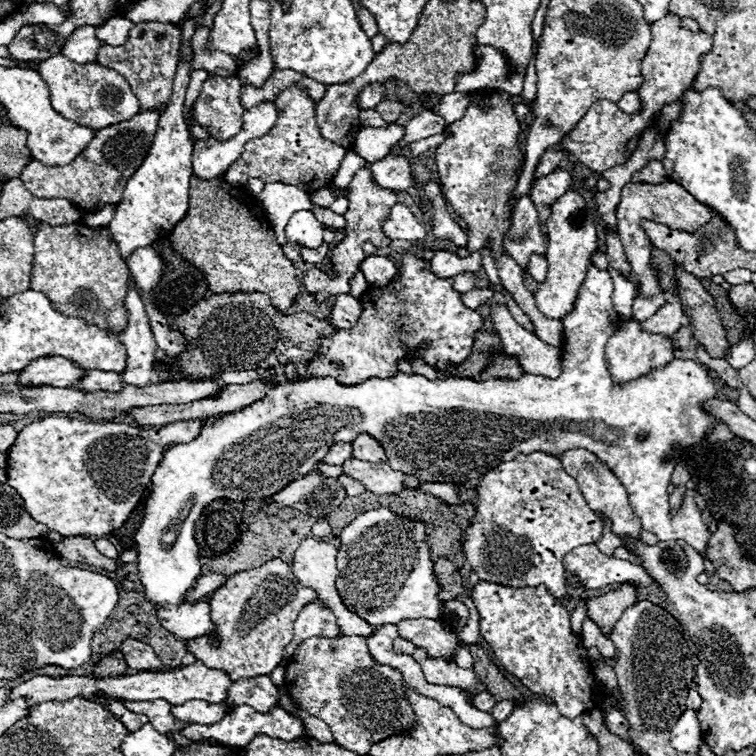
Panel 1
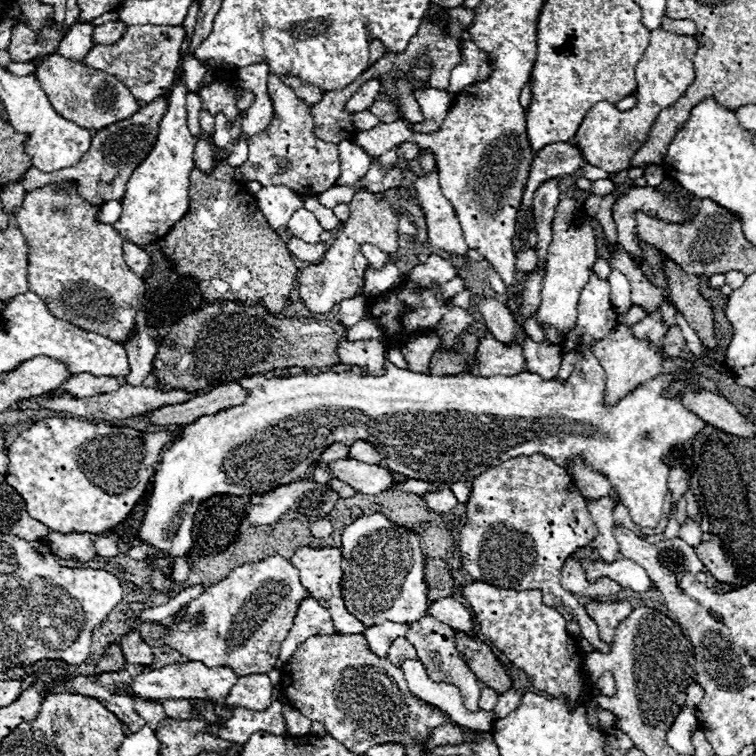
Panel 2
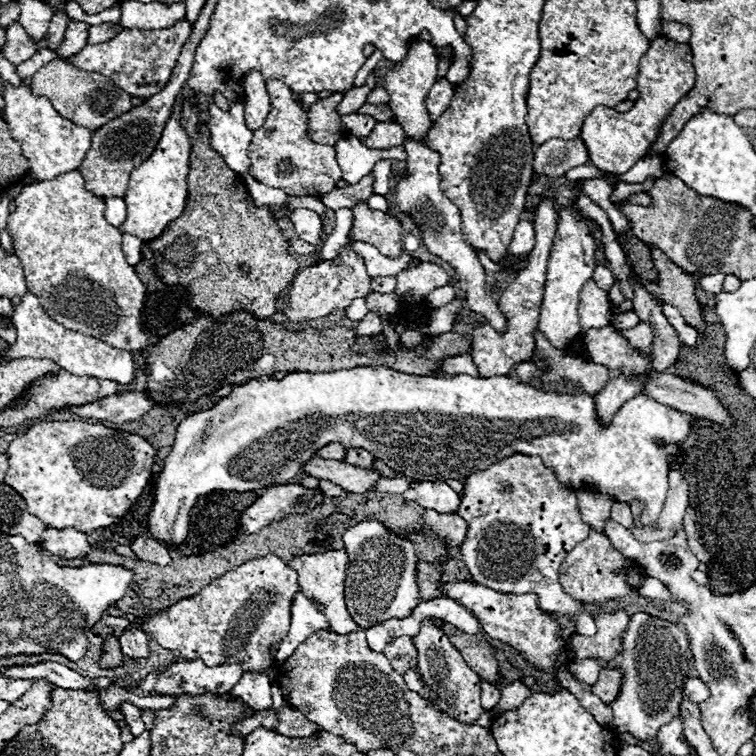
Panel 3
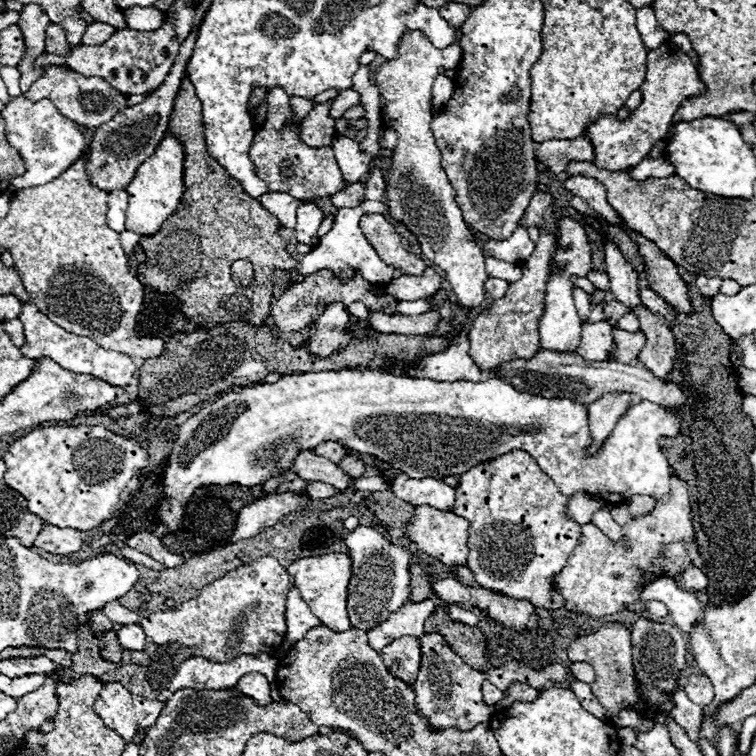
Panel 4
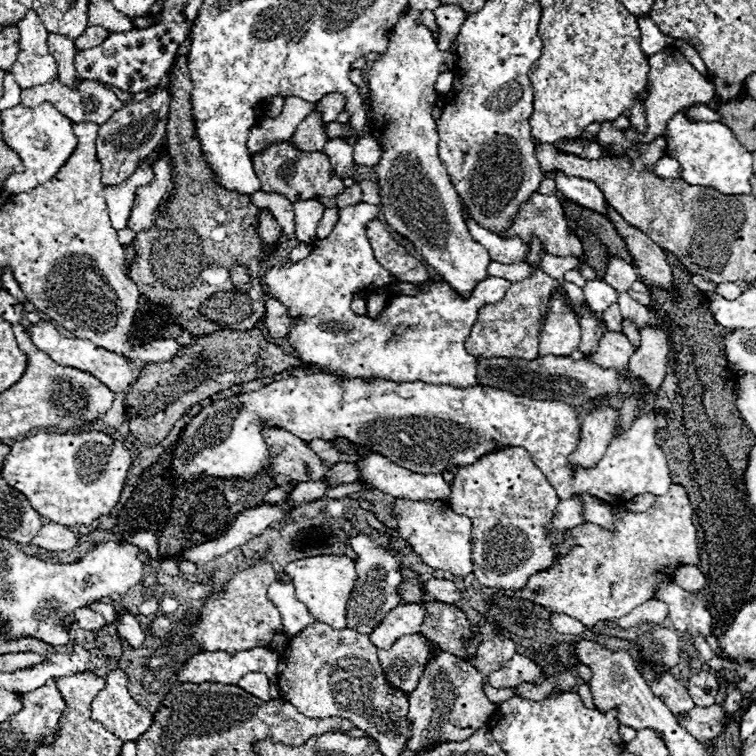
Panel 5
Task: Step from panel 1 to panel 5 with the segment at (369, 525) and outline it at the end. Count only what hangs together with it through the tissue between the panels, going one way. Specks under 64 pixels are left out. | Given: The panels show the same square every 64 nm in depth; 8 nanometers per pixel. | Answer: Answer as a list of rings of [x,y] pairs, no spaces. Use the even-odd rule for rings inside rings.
[[[358,534],[356,538],[350,540],[352,550],[358,554],[356,560],[356,586],[354,592],[350,594],[348,600],[348,616],[346,616],[346,624],[350,630],[358,632],[358,634],[370,634],[384,618],[386,614],[400,604],[400,598],[396,594],[398,584],[402,582],[402,574],[400,574],[400,562],[382,546],[376,546],[368,536]]]

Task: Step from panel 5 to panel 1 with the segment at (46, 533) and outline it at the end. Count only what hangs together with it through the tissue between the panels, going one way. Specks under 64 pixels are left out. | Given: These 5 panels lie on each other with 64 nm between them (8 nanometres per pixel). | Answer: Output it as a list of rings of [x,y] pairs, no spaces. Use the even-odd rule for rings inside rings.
[[[62,536],[60,542],[52,542],[52,548],[56,550],[58,556],[70,560],[70,562],[88,562],[96,568],[106,568],[106,570],[116,570],[116,562],[102,556],[96,548],[94,542],[86,536]]]

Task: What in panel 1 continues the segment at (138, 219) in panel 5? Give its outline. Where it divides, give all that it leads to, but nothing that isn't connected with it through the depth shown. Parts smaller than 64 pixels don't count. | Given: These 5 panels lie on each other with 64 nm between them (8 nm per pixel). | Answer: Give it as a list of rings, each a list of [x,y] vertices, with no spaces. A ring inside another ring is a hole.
[[[178,62],[178,72],[174,78],[174,88],[166,110],[160,116],[160,124],[152,142],[148,156],[142,166],[132,174],[124,188],[124,198],[118,202],[118,212],[108,224],[122,256],[126,258],[134,248],[148,246],[158,238],[170,234],[188,212],[188,180],[192,176],[192,138],[184,120],[184,96],[190,80],[190,64]]]

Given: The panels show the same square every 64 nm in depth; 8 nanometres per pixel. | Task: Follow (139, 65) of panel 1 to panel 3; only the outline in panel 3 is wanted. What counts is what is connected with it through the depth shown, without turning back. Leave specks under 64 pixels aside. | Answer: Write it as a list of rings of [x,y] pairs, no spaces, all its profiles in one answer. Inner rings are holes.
[[[184,16],[170,28],[162,30],[122,30],[110,42],[104,44],[86,44],[78,54],[62,58],[84,72],[100,72],[108,80],[112,80],[118,88],[128,92],[130,96],[150,98],[162,90],[162,86],[170,80],[172,68],[180,56],[184,42],[192,32],[192,24]]]

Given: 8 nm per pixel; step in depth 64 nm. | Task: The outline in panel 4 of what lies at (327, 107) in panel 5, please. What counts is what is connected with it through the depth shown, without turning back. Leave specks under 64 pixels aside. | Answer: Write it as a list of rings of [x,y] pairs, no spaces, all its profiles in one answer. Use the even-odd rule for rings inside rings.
[[[346,90],[346,92],[338,92],[338,96],[332,100],[330,104],[330,118],[338,120],[348,108],[358,106],[360,104],[360,96],[354,90]]]

